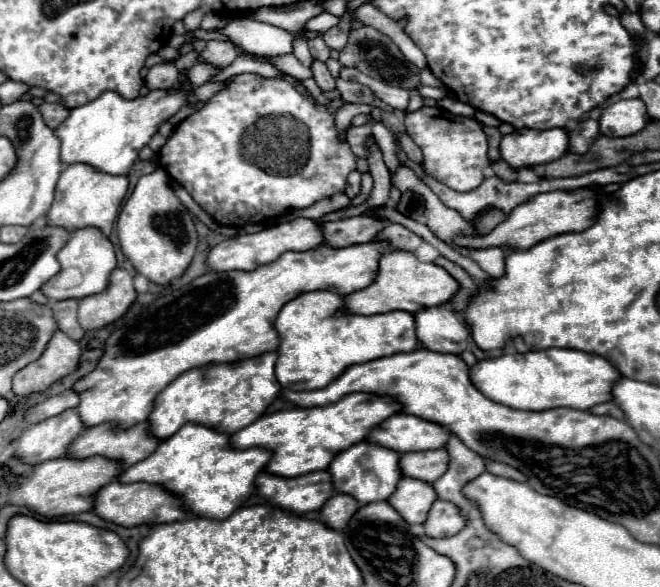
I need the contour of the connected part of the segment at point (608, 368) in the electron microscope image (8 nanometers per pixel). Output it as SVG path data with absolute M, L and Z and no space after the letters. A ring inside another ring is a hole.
M547 349L529 353L503 353L501 357L483 359L469 369L471 383L489 399L513 409L545 411L555 407L591 409L597 403L611 401L611 387L621 377L619 371L603 357L575 349Z

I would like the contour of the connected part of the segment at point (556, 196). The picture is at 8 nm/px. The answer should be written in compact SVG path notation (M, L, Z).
M577 189L577 191L551 191L551 193L541 193L531 197L527 203L521 203L507 215L503 223L499 223L491 233L487 235L457 235L453 243L463 249L489 249L489 247L499 247L499 249L529 249L537 245L543 239L561 235L561 233L579 233L585 231L597 217L597 189Z

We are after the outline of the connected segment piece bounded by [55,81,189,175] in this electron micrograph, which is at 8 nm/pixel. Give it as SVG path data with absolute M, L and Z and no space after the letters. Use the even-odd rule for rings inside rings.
M185 81L183 89L173 87L171 91L151 91L149 95L133 101L123 99L119 93L105 91L95 101L71 109L69 117L55 129L55 135L61 141L61 163L85 163L95 171L127 175L139 155L139 149L151 141L163 121L167 121L187 103L187 95L189 81Z

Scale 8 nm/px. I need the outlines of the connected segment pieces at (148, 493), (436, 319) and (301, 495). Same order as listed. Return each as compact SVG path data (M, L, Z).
M111 481L105 487L101 487L95 493L95 503L91 509L95 515L101 519L121 525L121 527L137 527L137 525L149 525L149 523L173 523L173 521L183 521L189 517L189 513L183 511L181 501L167 493L165 489L149 483L131 483L123 485L119 481Z
M427 307L415 317L415 335L429 349L437 353L461 353L467 345L467 325L447 307Z
M263 471L255 477L255 489L271 505L299 515L321 509L335 493L327 471L313 471L291 479Z

